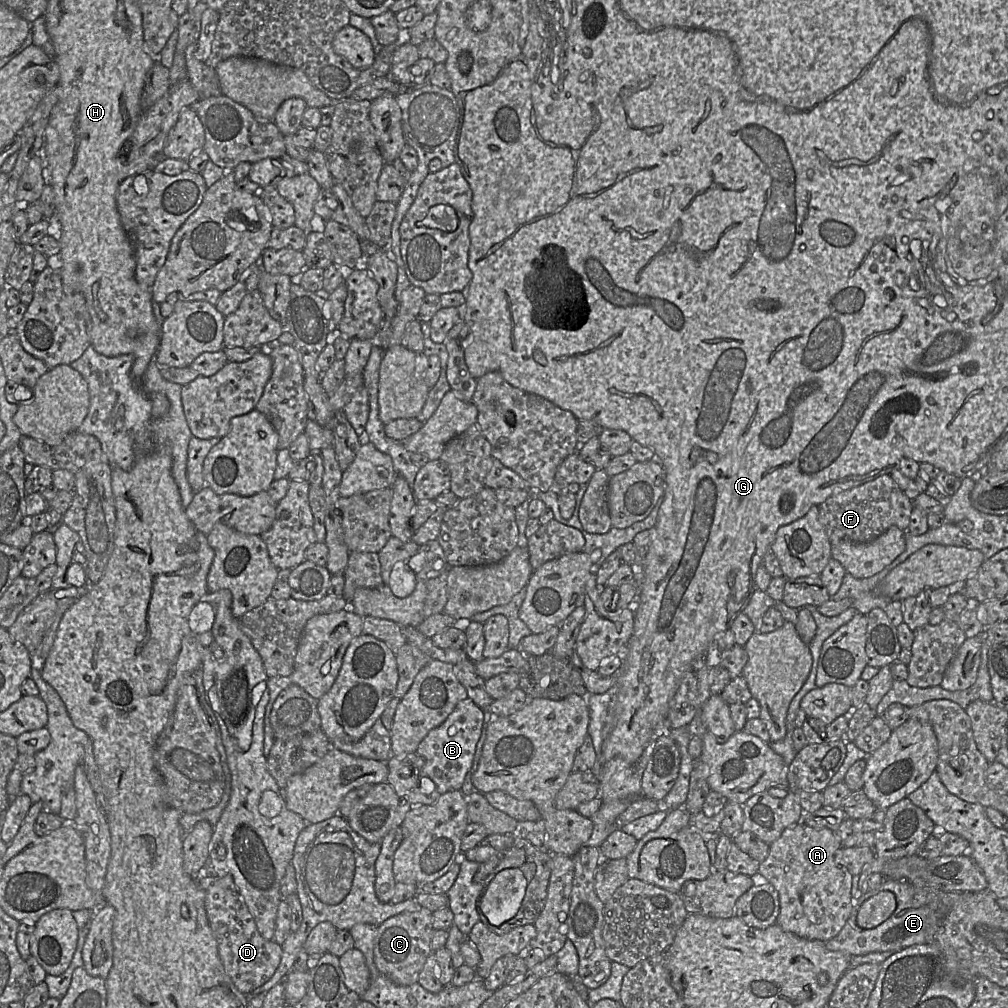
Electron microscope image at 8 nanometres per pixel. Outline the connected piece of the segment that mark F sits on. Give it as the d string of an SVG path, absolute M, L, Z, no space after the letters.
M889 474L830 496L818 505L819 521L825 527L831 545L867 543L896 526L907 531L913 502L901 491Z

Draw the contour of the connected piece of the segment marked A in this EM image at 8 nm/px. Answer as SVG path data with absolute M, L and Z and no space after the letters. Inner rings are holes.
M800 823L786 828L781 836L769 845L769 854L760 863L758 872L779 894L780 910L776 925L784 931L809 940L826 942L839 934L854 907L853 876L841 865L841 852L842 845L834 831L827 828L814 829Z

